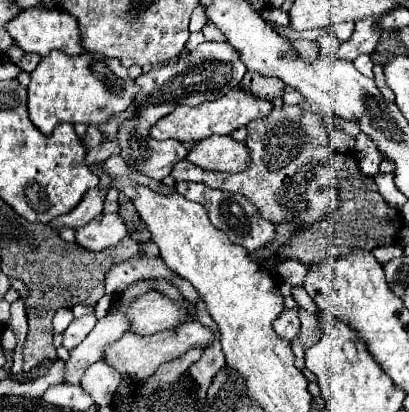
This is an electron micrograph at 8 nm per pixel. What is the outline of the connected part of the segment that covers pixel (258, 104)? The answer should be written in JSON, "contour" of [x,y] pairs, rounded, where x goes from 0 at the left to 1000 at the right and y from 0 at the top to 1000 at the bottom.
{"contour":[[[567,216],[553,226],[553,235],[533,245],[499,245],[479,260],[465,255],[440,255],[425,265],[416,279],[396,284],[381,303],[372,303],[367,328],[377,337],[430,337],[440,347],[474,347],[513,328],[562,328],[572,313],[597,308],[616,289],[645,284],[665,265],[665,245],[645,235],[626,235],[606,216]]]}

